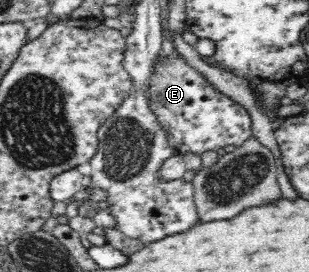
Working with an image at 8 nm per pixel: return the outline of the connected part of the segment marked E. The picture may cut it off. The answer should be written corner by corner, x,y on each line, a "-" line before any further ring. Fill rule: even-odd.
175,54
172,55
170,61
165,62
160,59
157,61
155,75
151,77
149,84
151,84
149,87
151,108
155,115
159,116
161,124
167,128
170,144
177,154
180,155
182,151
189,150
202,155
204,151
214,150
216,147
240,146
251,137
251,118
245,109
215,89
215,86
195,72
187,62
177,59

